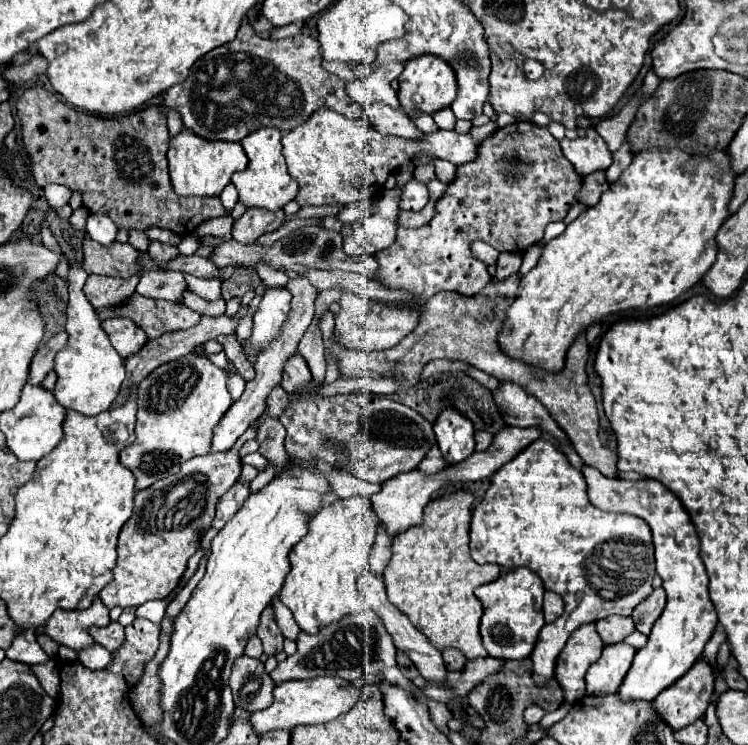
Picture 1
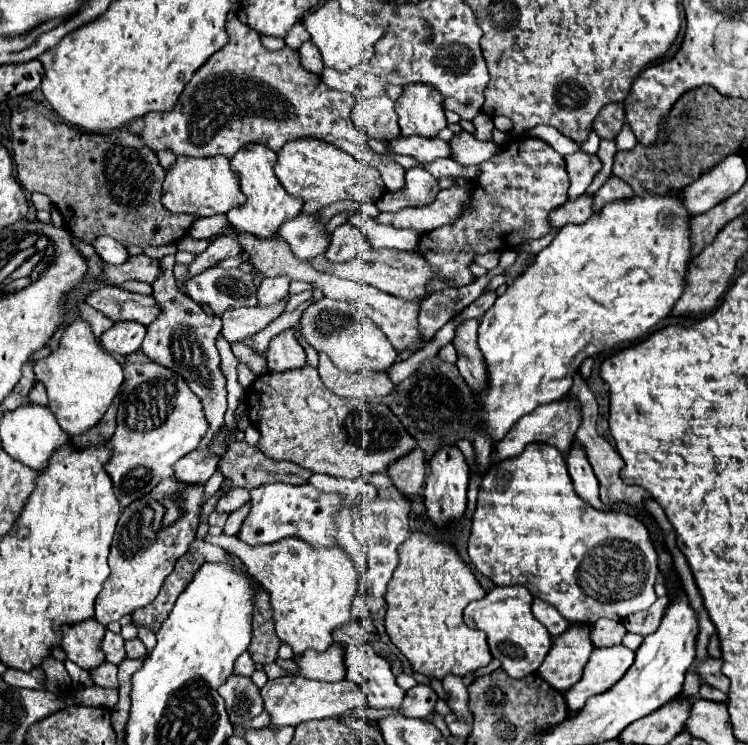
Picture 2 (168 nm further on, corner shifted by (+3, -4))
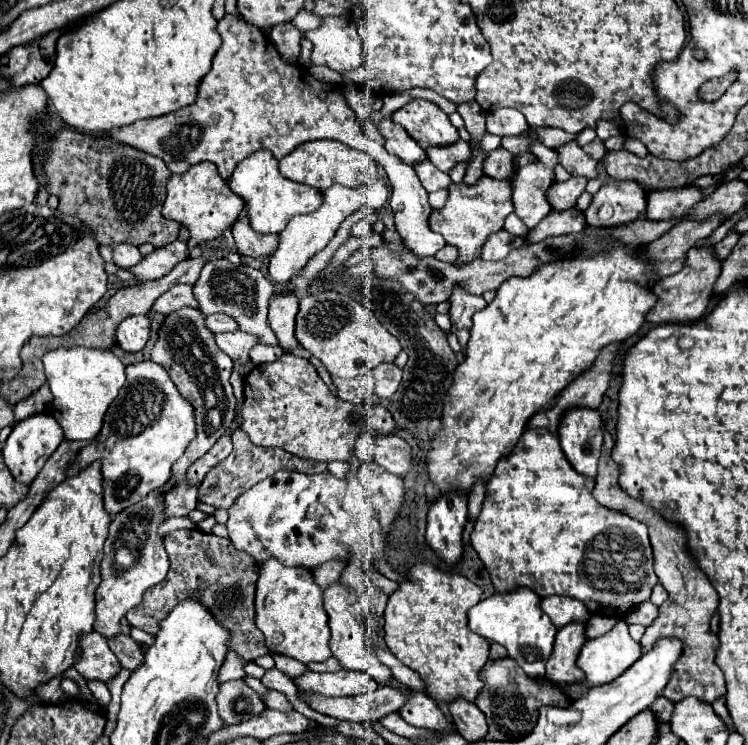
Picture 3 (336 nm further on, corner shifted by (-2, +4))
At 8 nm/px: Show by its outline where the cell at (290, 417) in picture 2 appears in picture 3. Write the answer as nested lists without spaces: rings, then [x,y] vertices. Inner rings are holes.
[[[284,354],[274,362],[256,366],[244,378],[244,398],[246,400],[242,406],[242,416],[244,416],[242,428],[248,432],[250,440],[256,446],[266,446],[266,448],[276,446],[300,458],[322,460],[322,462],[334,462],[334,460],[350,462],[350,458],[356,454],[356,442],[364,430],[374,432],[376,436],[394,434],[396,430],[396,422],[384,406],[374,406],[370,410],[366,404],[350,404],[346,400],[340,400],[330,392],[330,388],[324,384],[324,380],[320,378],[318,370],[310,364],[310,360],[294,354]]]

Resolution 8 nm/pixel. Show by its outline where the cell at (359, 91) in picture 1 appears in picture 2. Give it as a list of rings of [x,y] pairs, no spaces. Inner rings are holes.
[[[387,96],[359,98],[353,108],[353,122],[361,132],[365,132],[365,136],[371,136],[383,144],[401,136],[393,100]]]

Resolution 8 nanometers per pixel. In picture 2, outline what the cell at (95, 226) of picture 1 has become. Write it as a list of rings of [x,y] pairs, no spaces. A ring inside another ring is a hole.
[[[99,236],[95,242],[93,242],[97,254],[107,262],[107,264],[123,264],[127,258],[129,258],[129,252],[123,244],[119,244],[117,240],[109,238],[109,236]]]

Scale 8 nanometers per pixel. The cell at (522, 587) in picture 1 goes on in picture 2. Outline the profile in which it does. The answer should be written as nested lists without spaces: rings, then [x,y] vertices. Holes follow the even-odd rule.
[[[495,586],[485,598],[471,602],[465,608],[465,624],[487,634],[487,644],[493,658],[501,660],[501,668],[511,678],[523,678],[539,670],[551,648],[551,634],[531,612],[533,596],[523,586]]]

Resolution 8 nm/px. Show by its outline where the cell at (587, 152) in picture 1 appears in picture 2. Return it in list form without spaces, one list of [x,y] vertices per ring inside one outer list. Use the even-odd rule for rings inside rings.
[[[575,152],[565,156],[567,162],[567,172],[571,178],[571,186],[569,186],[569,200],[579,198],[587,186],[593,182],[593,176],[601,170],[601,160],[595,154],[585,154],[585,152]]]

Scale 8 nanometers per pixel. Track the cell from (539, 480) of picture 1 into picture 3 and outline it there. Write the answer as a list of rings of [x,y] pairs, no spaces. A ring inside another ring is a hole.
[[[528,428],[518,444],[516,444],[516,450],[510,452],[508,456],[500,458],[500,462],[496,464],[490,480],[488,480],[488,486],[486,486],[486,498],[484,498],[484,504],[482,504],[482,512],[476,520],[476,526],[470,534],[470,542],[472,542],[472,548],[478,552],[480,560],[484,562],[484,566],[488,568],[490,572],[490,578],[494,582],[494,588],[496,592],[508,592],[508,590],[516,590],[520,586],[526,586],[526,588],[532,588],[536,594],[540,596],[548,596],[548,594],[558,594],[558,596],[572,596],[576,600],[582,600],[588,608],[590,614],[604,614],[604,616],[614,616],[614,618],[620,618],[624,616],[626,610],[630,610],[632,606],[636,604],[642,604],[646,600],[650,600],[650,594],[652,594],[652,588],[658,584],[658,578],[654,574],[654,558],[652,558],[652,546],[650,546],[650,538],[648,538],[648,528],[644,522],[638,522],[634,518],[630,518],[628,514],[624,512],[618,512],[618,510],[610,510],[610,508],[604,508],[602,504],[596,502],[596,498],[592,496],[592,490],[594,490],[594,480],[592,478],[586,478],[586,476],[580,476],[566,460],[562,448],[560,448],[560,442],[558,442],[558,436],[548,432],[546,428]]]

